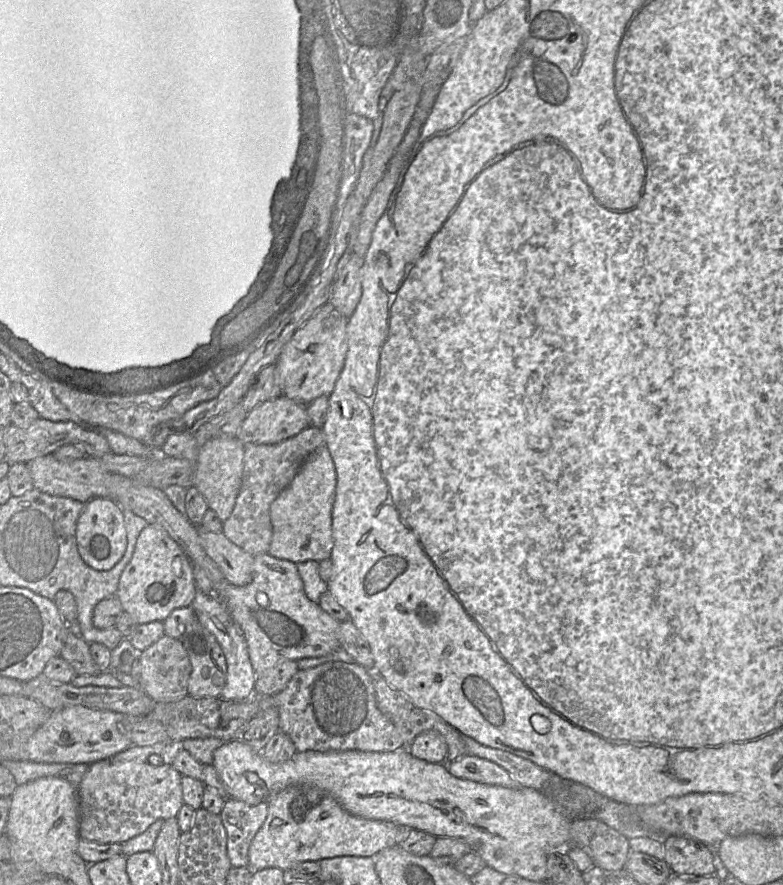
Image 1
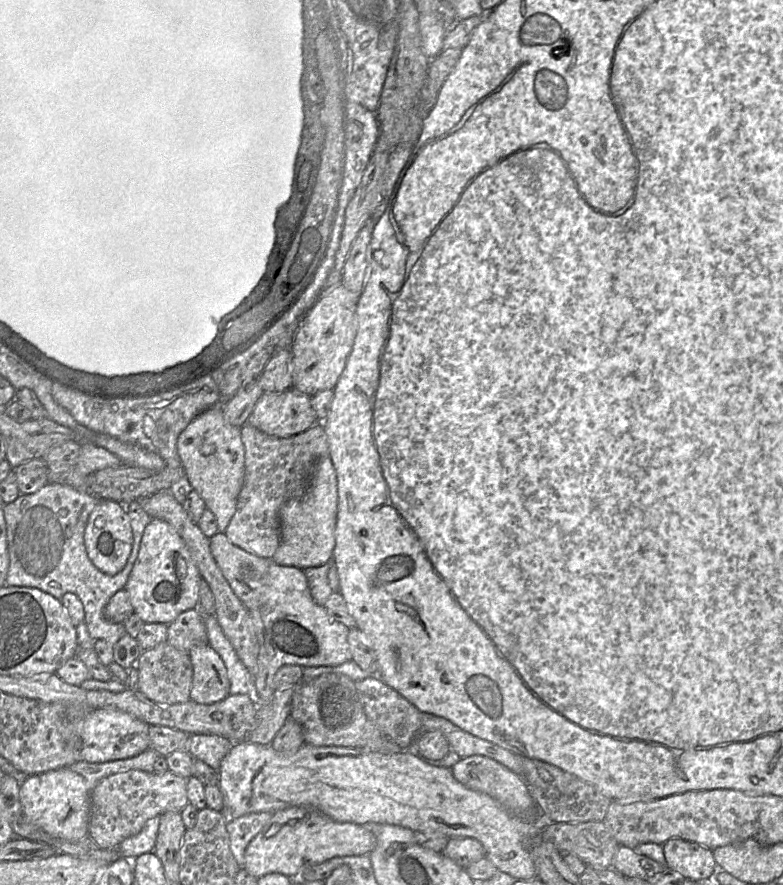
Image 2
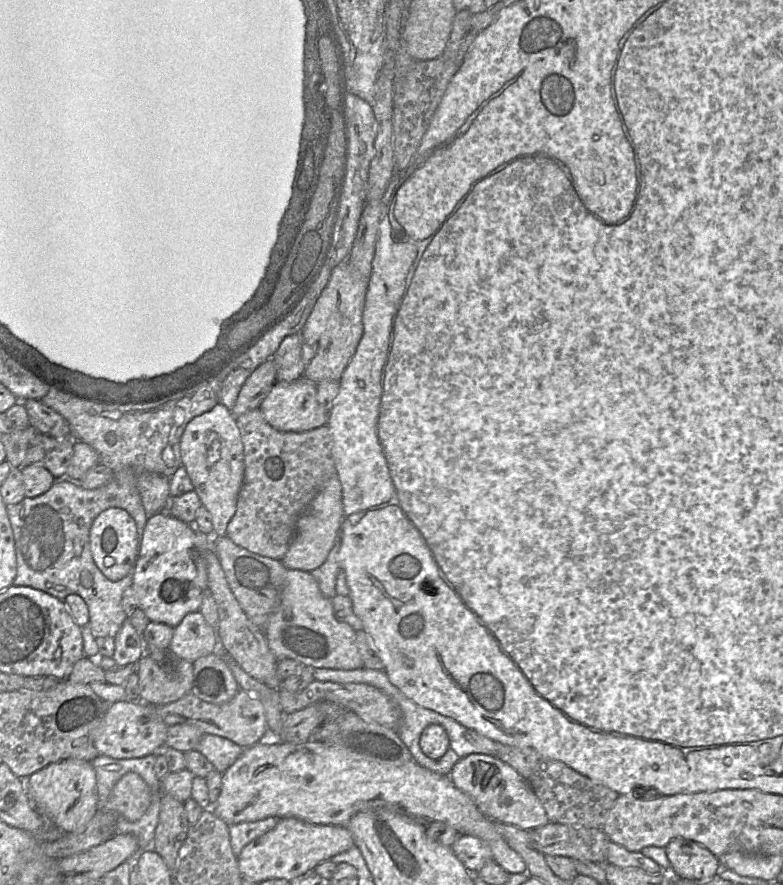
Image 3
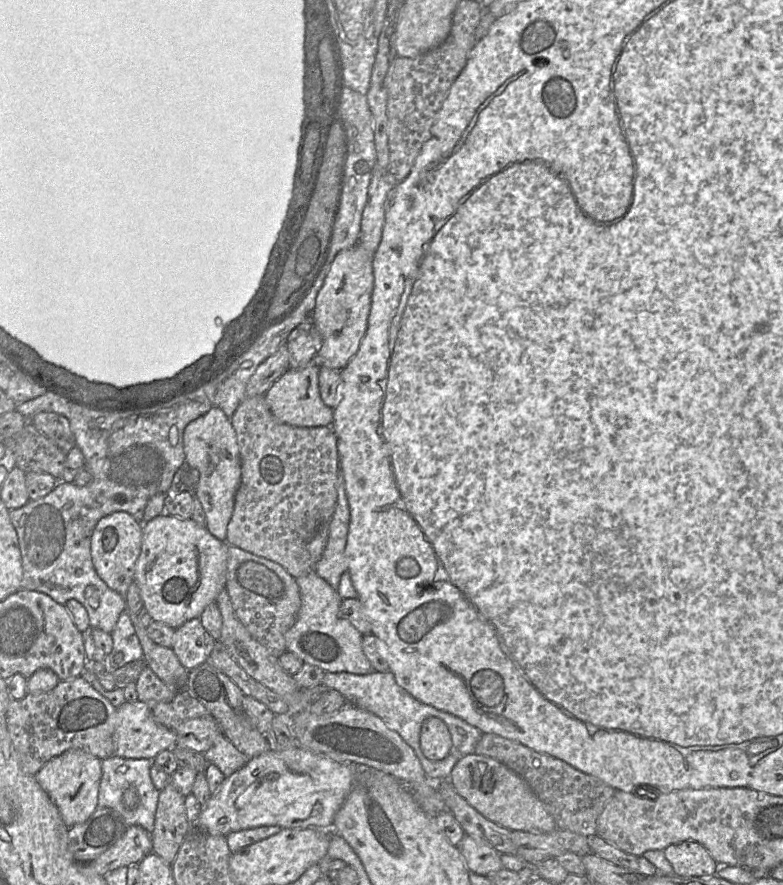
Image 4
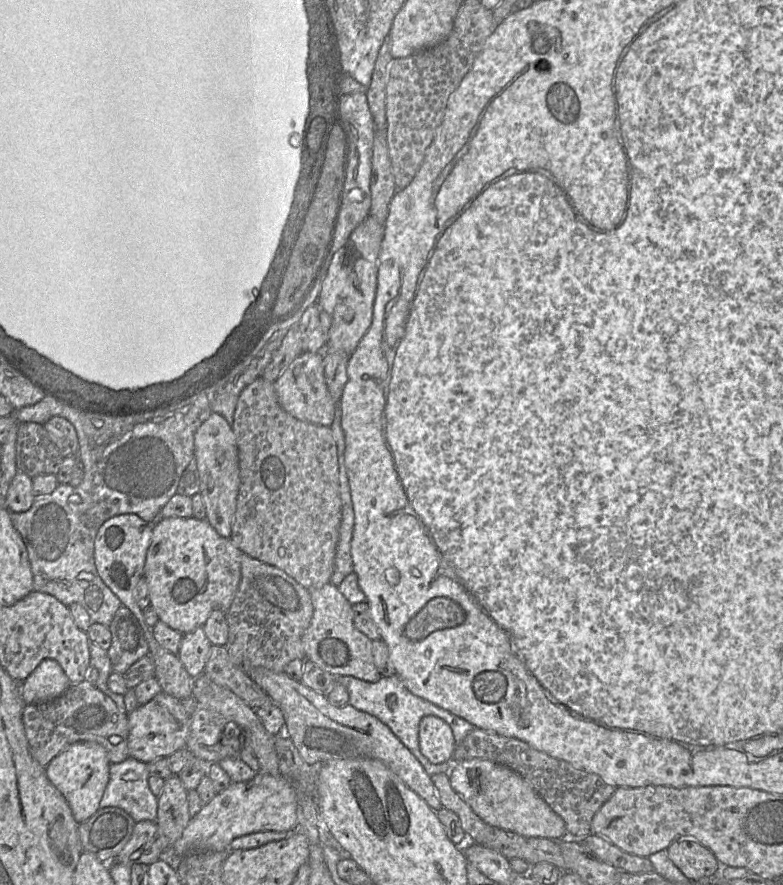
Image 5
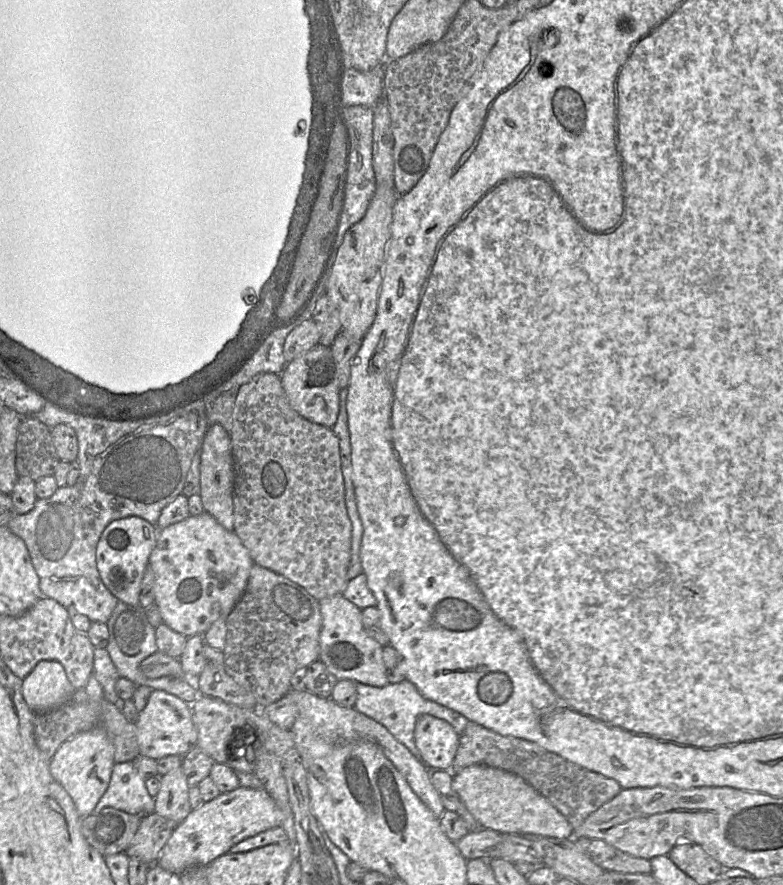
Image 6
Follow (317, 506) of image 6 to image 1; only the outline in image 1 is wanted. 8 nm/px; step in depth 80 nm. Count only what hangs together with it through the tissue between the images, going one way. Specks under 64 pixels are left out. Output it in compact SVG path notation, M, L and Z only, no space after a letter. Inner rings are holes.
M315 426L276 444L244 444L241 487L230 517L222 523L222 532L231 542L252 556L268 553L272 539L271 504L292 482L305 459L320 446L325 446L324 433Z

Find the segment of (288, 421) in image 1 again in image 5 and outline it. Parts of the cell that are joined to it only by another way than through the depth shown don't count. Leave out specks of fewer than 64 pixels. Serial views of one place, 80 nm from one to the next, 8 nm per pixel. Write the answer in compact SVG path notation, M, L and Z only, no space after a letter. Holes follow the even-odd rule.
M303 352L273 383L278 401L286 412L301 421L330 427L337 403L327 388L323 360L324 352Z

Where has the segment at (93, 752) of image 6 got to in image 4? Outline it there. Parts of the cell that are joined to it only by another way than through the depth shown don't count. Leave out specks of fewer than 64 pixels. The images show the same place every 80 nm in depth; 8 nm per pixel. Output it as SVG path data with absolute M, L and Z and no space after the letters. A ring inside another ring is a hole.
M69 749L49 760L35 775L41 788L57 806L67 827L85 822L98 807L101 760L85 751Z

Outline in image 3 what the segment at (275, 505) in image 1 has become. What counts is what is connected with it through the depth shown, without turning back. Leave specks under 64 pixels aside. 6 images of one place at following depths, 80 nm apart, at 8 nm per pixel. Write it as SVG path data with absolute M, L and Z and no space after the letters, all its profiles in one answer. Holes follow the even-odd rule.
M335 473L326 480L318 494L313 498L308 507L298 517L293 540L291 541L286 554L281 560L283 566L286 567L286 569L296 569L307 572L311 572L321 566L325 562L335 542L340 539L342 521L342 489L339 478Z

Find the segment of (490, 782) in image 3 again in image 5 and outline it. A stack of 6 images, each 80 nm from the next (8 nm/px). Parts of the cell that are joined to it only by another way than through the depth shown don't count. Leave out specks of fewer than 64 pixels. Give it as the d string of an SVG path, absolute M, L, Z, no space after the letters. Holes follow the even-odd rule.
M473 758L456 761L449 772L453 790L487 824L524 837L559 840L567 834L564 820L519 773L496 762Z

